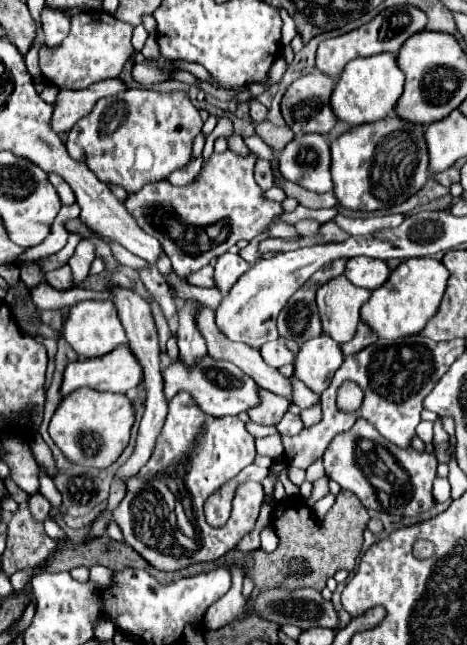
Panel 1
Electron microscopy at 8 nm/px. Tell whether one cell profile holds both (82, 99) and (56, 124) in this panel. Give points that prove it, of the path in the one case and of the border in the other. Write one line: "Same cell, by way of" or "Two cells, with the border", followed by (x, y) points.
Same cell, by way of (73, 117)

